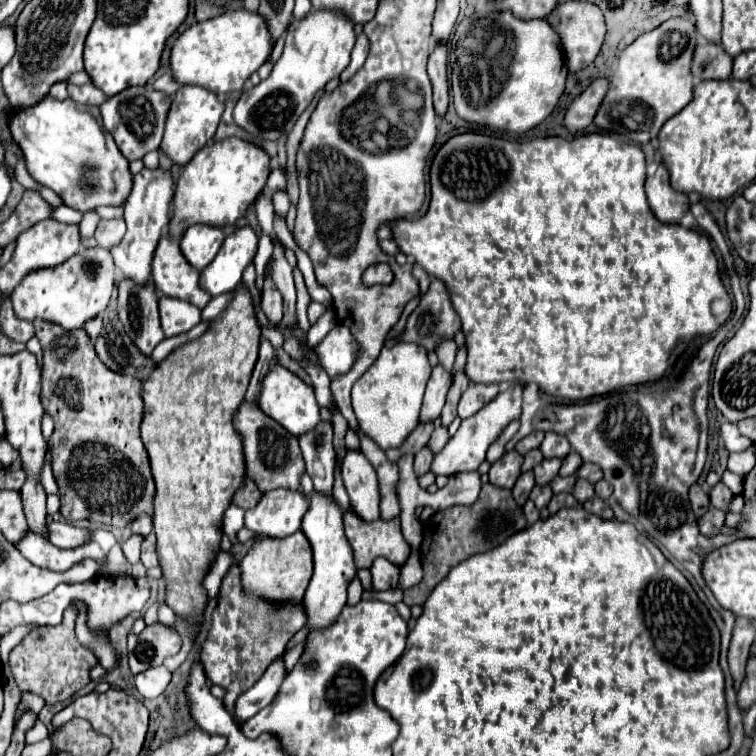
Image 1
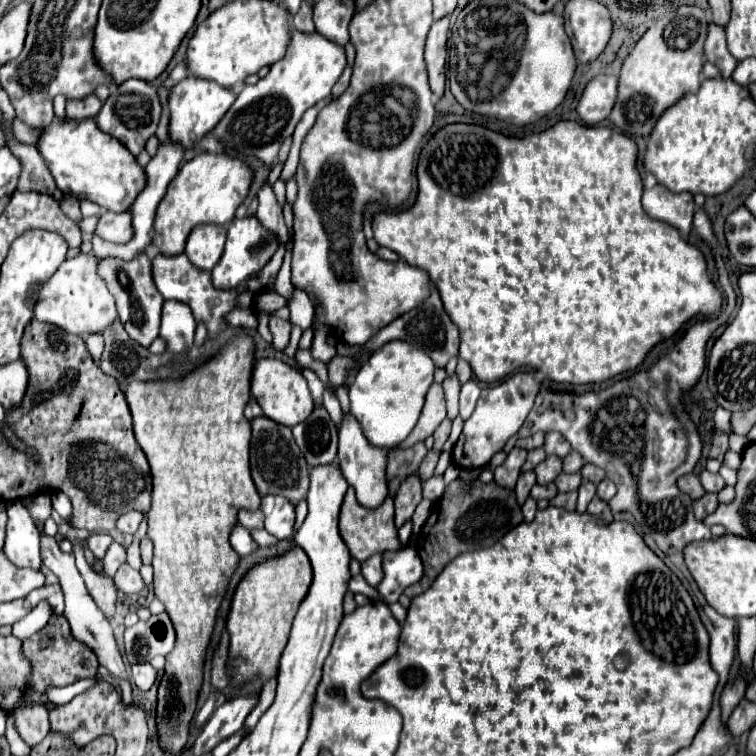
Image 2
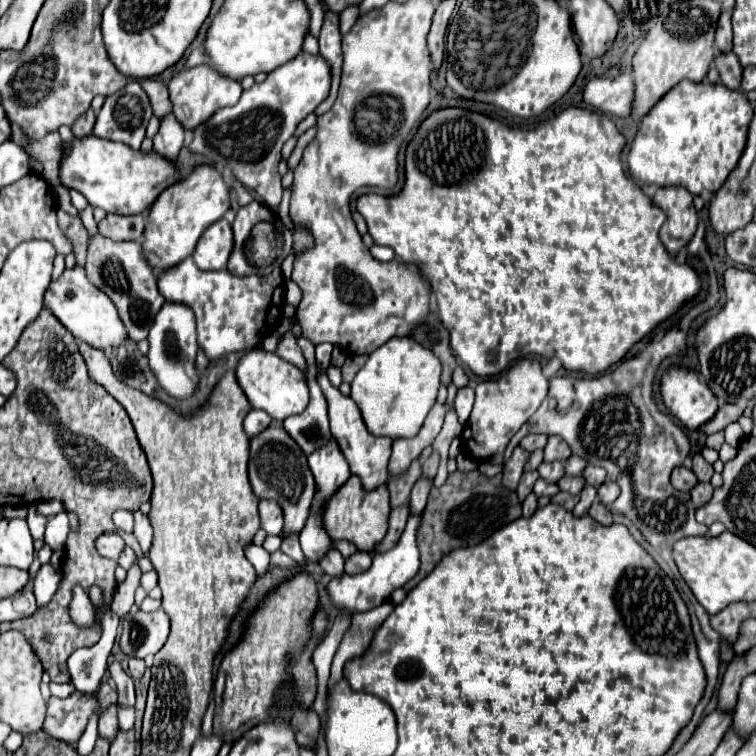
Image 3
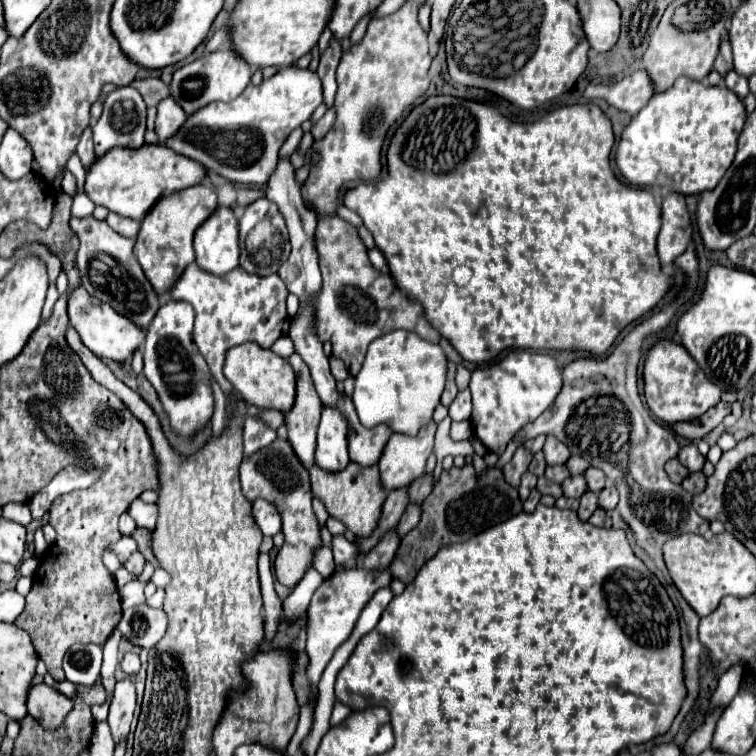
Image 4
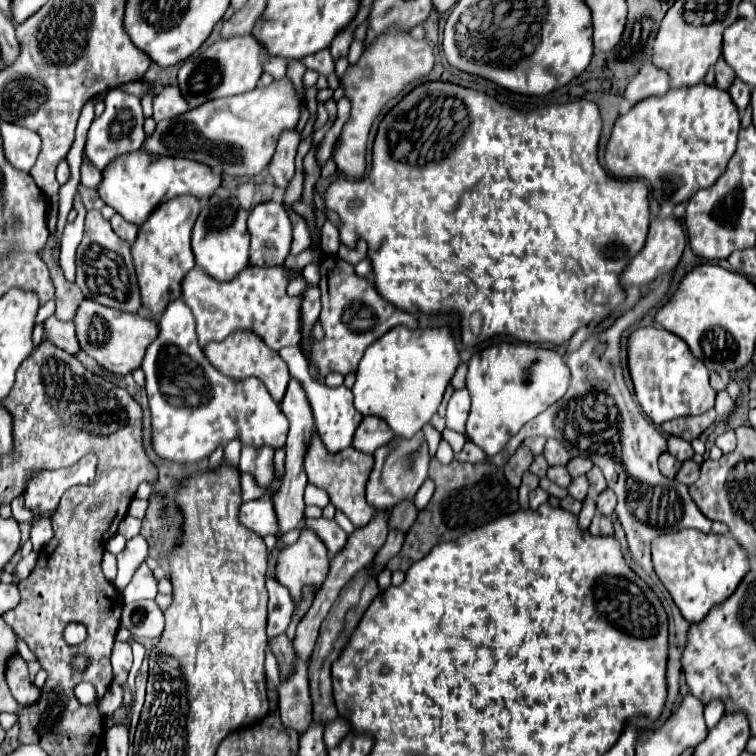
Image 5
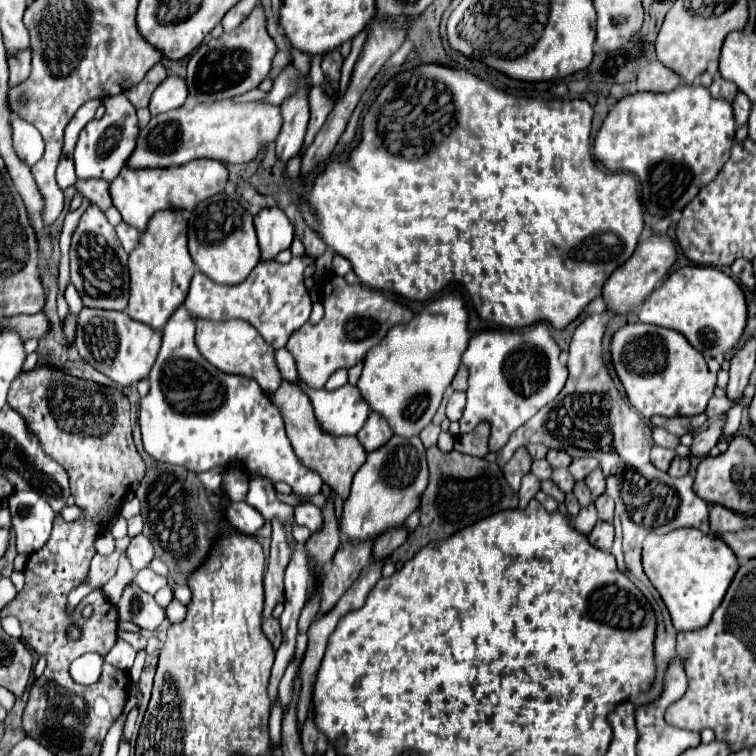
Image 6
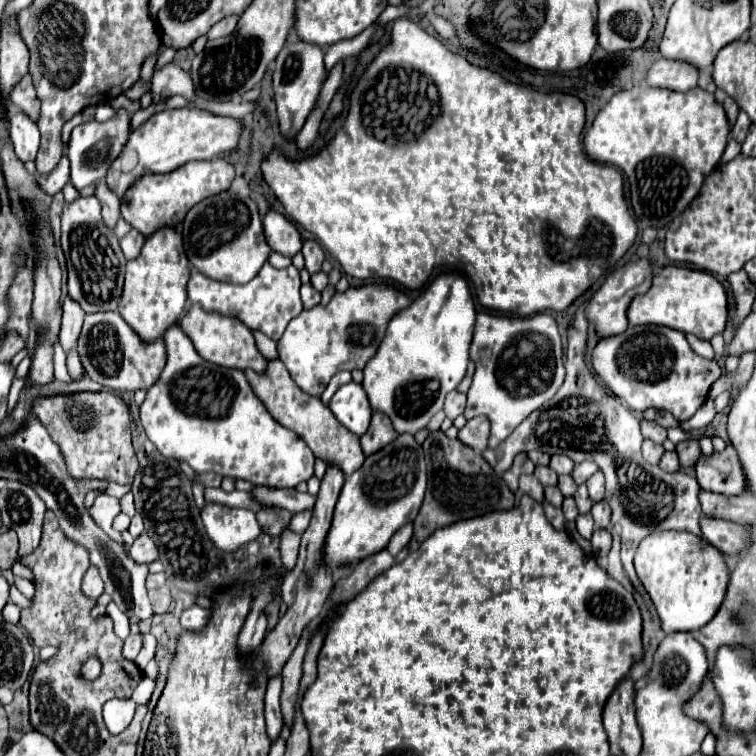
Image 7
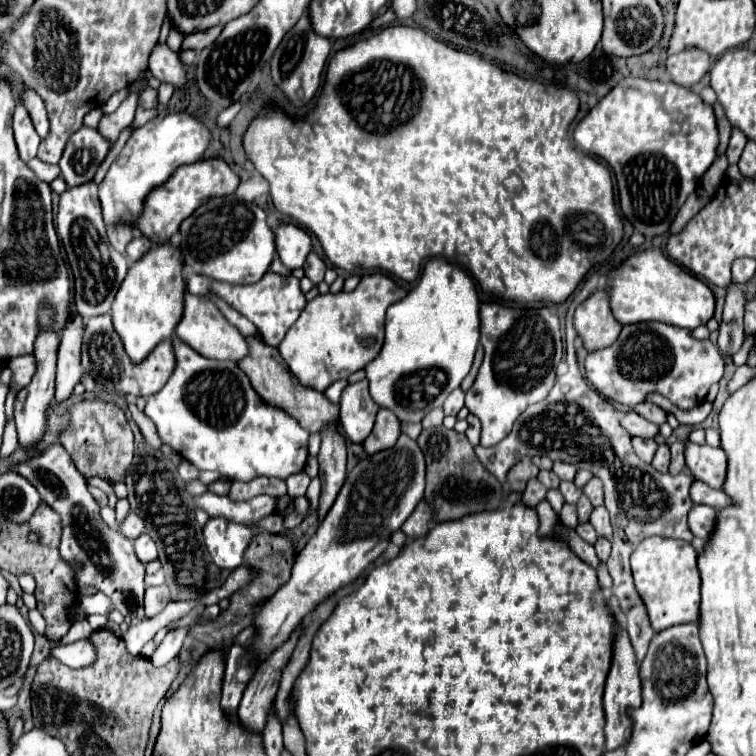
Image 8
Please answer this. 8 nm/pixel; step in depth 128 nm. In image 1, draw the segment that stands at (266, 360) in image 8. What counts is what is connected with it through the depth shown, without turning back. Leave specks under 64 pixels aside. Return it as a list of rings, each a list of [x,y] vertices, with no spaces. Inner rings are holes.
[[[348,508],[344,512],[344,532],[354,550],[356,568],[370,568],[372,560],[378,556],[384,556],[392,564],[402,566],[410,556],[408,542],[404,548],[400,518],[378,518],[376,522],[368,524],[352,508]]]

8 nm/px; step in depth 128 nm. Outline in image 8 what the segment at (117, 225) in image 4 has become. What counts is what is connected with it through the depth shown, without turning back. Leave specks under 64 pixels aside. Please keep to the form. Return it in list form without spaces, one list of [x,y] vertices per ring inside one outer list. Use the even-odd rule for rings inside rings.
[[[134,238],[134,240],[128,244],[128,248],[126,248],[126,256],[128,256],[132,262],[136,262],[136,260],[140,260],[150,248],[152,248],[152,242],[150,242],[148,238]]]

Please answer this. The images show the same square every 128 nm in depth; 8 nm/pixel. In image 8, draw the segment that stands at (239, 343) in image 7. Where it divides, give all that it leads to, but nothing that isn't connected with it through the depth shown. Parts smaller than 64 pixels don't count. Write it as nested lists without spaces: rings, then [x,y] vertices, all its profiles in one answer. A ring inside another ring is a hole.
[[[186,292],[186,296],[184,296],[184,316],[182,316],[180,324],[176,326],[176,336],[184,344],[194,348],[198,354],[214,358],[214,360],[236,362],[242,356],[246,356],[246,338],[238,332],[238,328],[228,324],[228,320],[220,314],[220,310],[206,296],[196,296],[196,294]]]

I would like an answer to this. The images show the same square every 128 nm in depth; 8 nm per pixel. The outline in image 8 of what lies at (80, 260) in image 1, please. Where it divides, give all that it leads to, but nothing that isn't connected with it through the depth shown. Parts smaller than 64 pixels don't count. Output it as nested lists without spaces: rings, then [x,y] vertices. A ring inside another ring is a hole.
[[[102,314],[96,318],[90,318],[84,330],[84,340],[82,340],[82,366],[86,374],[90,374],[98,384],[102,384],[108,390],[138,398],[138,396],[152,396],[154,392],[160,392],[160,388],[168,382],[172,376],[172,370],[176,368],[176,354],[172,340],[160,342],[150,354],[144,364],[132,364],[120,344],[120,338],[116,336],[110,314]]]

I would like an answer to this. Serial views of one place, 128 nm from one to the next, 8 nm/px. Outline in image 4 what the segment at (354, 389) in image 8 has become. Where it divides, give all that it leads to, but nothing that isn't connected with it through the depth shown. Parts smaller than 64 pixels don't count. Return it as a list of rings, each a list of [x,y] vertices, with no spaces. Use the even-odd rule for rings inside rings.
[[[284,336],[284,338],[276,340],[276,344],[272,346],[272,352],[276,352],[276,354],[282,356],[282,358],[290,358],[290,356],[296,352],[296,348],[294,348],[292,340],[290,340],[288,336]],[[334,406],[322,408],[322,420],[318,426],[316,464],[324,470],[340,470],[348,464],[348,418]]]

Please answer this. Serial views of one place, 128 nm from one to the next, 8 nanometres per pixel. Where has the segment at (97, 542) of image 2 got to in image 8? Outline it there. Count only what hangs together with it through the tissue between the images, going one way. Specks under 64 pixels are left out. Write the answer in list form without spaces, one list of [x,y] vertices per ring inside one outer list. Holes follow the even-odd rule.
[[[142,534],[134,540],[136,544],[136,556],[140,558],[140,562],[150,562],[150,560],[156,560],[158,558],[158,550],[156,550],[156,544],[154,540],[148,536],[148,534]]]

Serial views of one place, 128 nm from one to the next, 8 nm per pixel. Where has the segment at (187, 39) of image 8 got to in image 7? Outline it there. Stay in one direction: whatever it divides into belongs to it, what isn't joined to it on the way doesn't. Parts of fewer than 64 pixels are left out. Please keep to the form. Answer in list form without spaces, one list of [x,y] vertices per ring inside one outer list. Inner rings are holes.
[[[228,16],[228,18],[220,20],[220,22],[218,22],[216,26],[212,26],[210,32],[206,34],[208,40],[216,40],[216,38],[222,38],[222,36],[232,34],[234,28],[236,28],[236,20],[238,20],[238,16]]]

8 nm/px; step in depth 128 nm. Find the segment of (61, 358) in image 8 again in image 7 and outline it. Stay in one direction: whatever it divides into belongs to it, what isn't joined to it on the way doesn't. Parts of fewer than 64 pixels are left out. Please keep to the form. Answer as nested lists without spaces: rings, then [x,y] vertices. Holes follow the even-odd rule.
[[[70,298],[64,300],[62,304],[64,314],[62,314],[62,330],[60,330],[60,344],[64,352],[70,352],[78,344],[78,336],[82,330],[82,320],[84,320],[84,310]]]

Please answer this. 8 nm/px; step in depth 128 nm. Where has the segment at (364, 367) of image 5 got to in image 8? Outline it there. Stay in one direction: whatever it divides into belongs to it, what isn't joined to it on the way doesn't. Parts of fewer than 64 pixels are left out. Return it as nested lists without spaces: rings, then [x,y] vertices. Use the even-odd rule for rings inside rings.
[[[430,258],[418,278],[416,288],[410,290],[406,298],[388,308],[384,346],[380,354],[370,364],[366,364],[366,378],[370,382],[372,400],[382,408],[392,410],[400,422],[422,422],[430,410],[442,406],[446,396],[456,390],[464,376],[470,372],[480,342],[478,310],[480,300],[470,274],[444,258]]]

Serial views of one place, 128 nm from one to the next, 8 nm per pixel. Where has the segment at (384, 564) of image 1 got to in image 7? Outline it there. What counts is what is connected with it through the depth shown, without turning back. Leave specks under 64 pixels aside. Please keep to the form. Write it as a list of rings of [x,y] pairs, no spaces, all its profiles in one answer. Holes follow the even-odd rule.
[[[256,486],[254,490],[250,490],[250,496],[258,502],[258,504],[268,504],[268,506],[280,506],[290,510],[292,514],[312,508],[314,506],[314,496],[298,492],[296,488],[274,488],[274,486]]]

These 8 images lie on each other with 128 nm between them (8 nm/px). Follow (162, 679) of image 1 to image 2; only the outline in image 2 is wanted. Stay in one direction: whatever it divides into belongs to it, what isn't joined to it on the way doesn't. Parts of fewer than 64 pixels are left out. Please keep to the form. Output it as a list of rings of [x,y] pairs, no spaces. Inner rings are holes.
[[[134,664],[132,666],[132,678],[140,690],[148,690],[156,682],[158,672],[150,664]]]

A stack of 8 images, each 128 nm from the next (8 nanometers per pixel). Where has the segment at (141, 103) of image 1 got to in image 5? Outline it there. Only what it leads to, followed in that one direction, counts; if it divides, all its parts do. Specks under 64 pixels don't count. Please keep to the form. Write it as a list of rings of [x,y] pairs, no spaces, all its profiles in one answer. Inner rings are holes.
[[[114,88],[106,94],[104,104],[106,104],[106,110],[100,118],[92,120],[92,126],[90,126],[88,138],[86,138],[86,146],[84,146],[86,160],[92,162],[100,172],[104,172],[116,158],[140,150],[144,136],[146,136],[142,130],[144,114],[142,114],[138,96],[132,96],[120,88]]]

